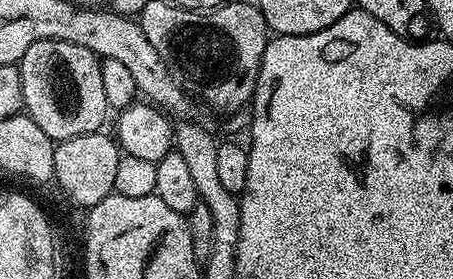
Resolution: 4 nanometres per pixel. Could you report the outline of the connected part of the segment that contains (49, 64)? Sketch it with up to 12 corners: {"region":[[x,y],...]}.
{"region":[[65,41],[22,55],[24,109],[53,142],[110,116],[101,58]]}

